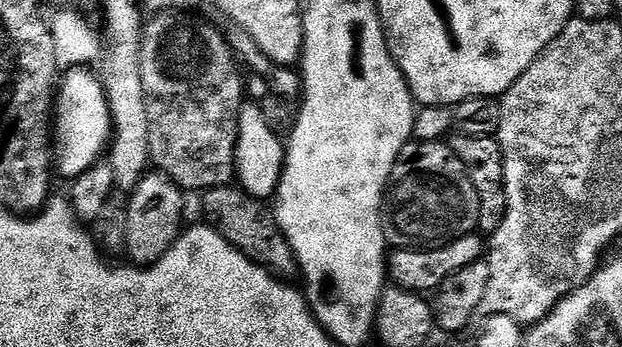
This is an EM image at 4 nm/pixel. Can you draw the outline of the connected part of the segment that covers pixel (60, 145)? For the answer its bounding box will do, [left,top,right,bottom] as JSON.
[53,66,112,178]

